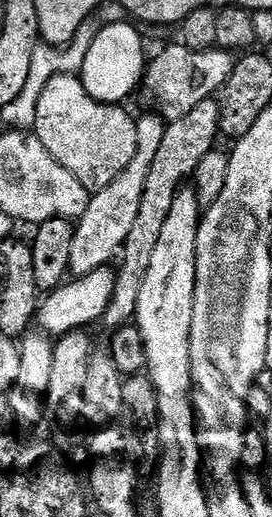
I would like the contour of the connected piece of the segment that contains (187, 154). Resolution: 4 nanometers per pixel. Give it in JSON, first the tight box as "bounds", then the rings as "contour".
{"bounds":[101,98,219,332],"contour":[[[207,98],[197,108],[192,108],[181,120],[166,123],[167,131],[161,139],[161,149],[153,160],[153,168],[149,168],[149,177],[145,180],[145,192],[141,192],[141,209],[137,211],[137,220],[129,231],[121,251],[121,261],[117,266],[113,300],[109,308],[105,308],[101,319],[102,325],[107,325],[111,332],[116,332],[128,325],[137,312],[137,296],[141,296],[141,284],[145,284],[145,272],[149,272],[149,263],[153,260],[153,252],[165,220],[169,212],[173,212],[173,200],[177,192],[184,189],[183,182],[194,175],[197,164],[209,151],[216,149],[215,138],[219,132],[219,104],[215,98]]]}

